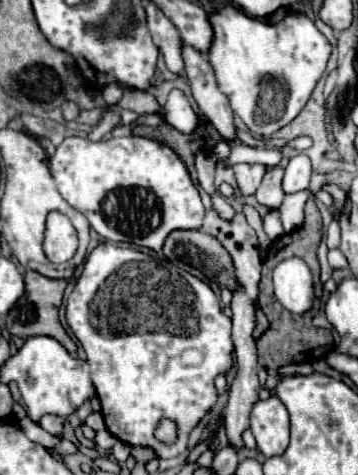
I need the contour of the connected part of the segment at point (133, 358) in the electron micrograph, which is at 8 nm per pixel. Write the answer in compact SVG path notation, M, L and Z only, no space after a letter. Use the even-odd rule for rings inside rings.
M103 243L99 247L93 249L93 253L89 253L87 261L85 261L85 269L73 289L73 293L67 299L67 323L73 329L73 333L77 335L79 343L83 345L85 353L87 353L87 361L91 365L91 379L101 403L101 413L105 419L105 425L109 429L109 433L113 437L117 437L119 441L131 445L131 447L149 447L157 453L159 459L171 459L181 455L183 451L187 451L187 441L189 441L189 433L197 427L197 423L215 407L217 403L217 395L215 395L215 377L227 375L229 369L233 367L233 341L231 341L231 319L227 315L223 315L221 311L221 303L219 297L211 291L211 287L207 283L203 283L201 279L193 277L191 273L187 273L185 269L179 269L175 265L171 265L167 259L153 259L151 255L145 255L141 251L135 249L125 249L125 247L117 247L113 243ZM161 417L169 417L175 419L179 423L179 437L175 441L175 445L163 445L159 441L155 441L153 437L153 429L157 425L157 421Z

